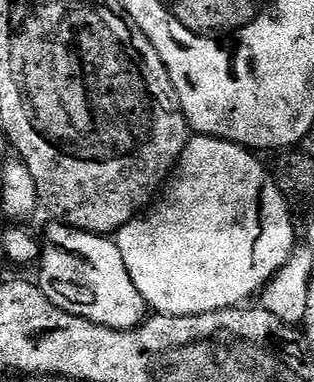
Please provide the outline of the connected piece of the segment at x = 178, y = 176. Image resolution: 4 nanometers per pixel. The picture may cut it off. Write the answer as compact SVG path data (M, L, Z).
M207 134L188 137L187 146L181 152L179 163L171 171L170 179L154 205L117 231L121 260L125 260L125 268L129 268L129 280L133 280L137 292L146 300L148 307L154 313L169 316L197 316L205 312L242 307L246 303L243 301L253 297L254 294L256 297L289 260L297 242L295 242L295 226L291 223L290 212L287 211L287 202L283 199L278 184L271 179L270 172L254 157L258 158L248 147L238 146L236 142L227 142L223 138L210 138Z

